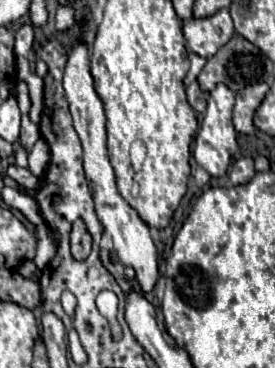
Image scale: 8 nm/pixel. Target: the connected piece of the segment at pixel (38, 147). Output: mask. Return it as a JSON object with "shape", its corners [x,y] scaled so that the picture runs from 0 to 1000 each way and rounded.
{"shape":[[[145,372],[102,421],[102,459],[116,473],[149,481],[160,473],[167,446],[178,446],[178,440],[182,410],[175,391],[167,391],[167,380]]]}

